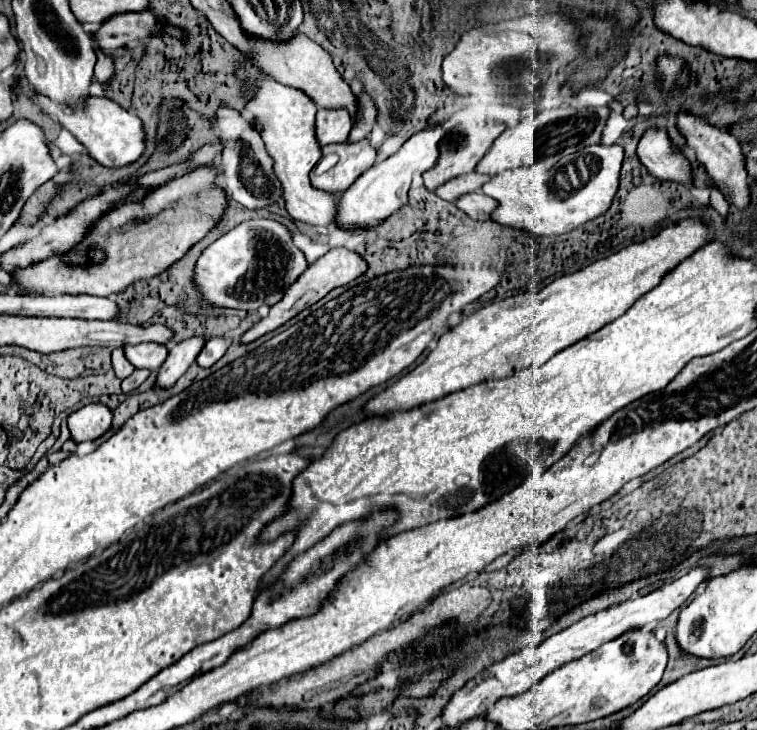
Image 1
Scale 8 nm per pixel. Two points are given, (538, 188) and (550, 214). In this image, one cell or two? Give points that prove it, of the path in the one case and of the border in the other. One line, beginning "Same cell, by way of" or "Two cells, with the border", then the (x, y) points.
Same cell, by way of (542, 200)

